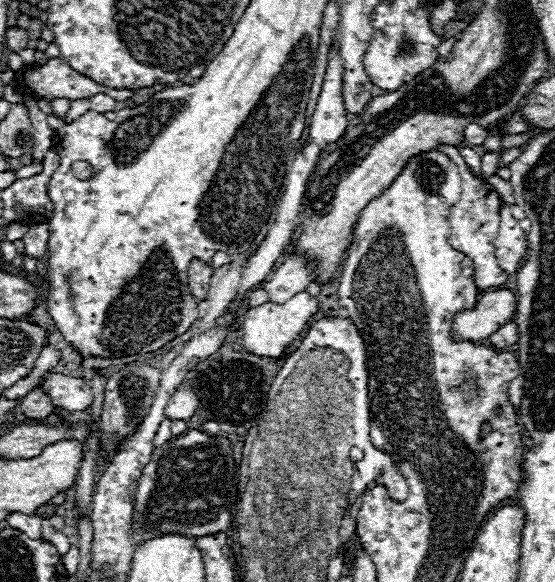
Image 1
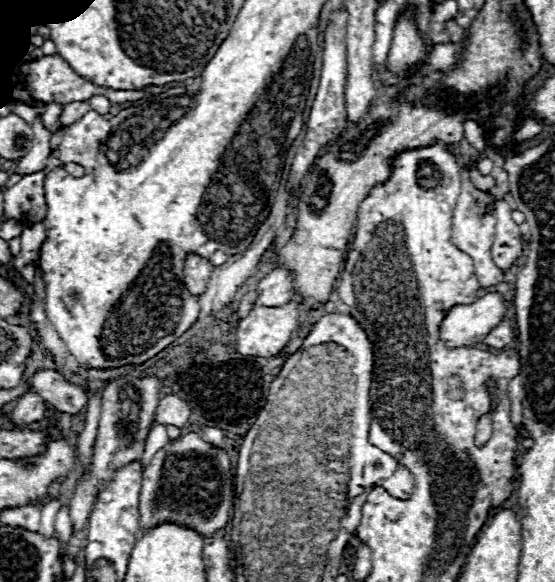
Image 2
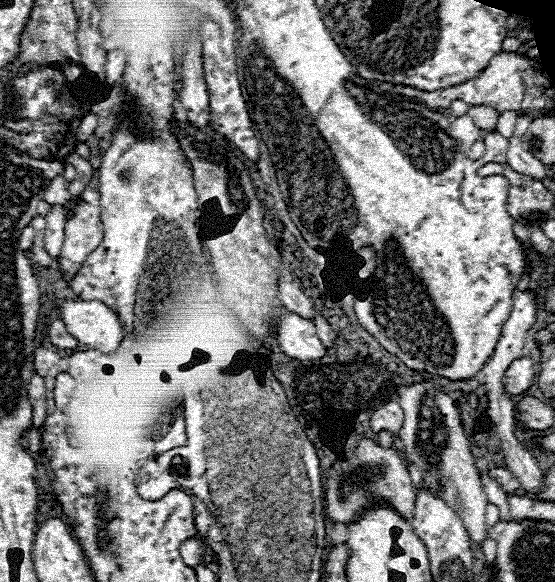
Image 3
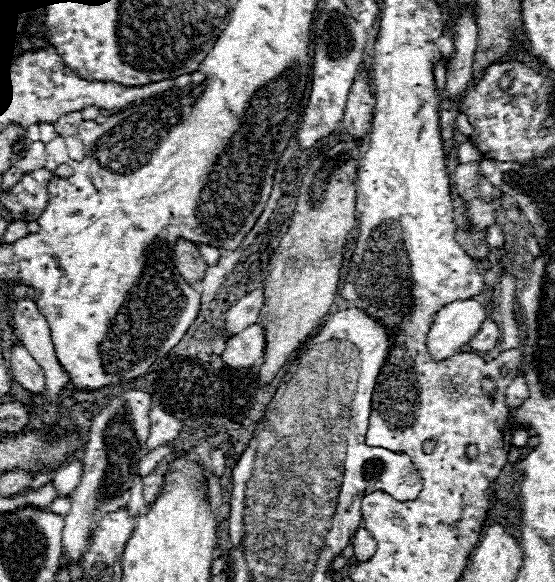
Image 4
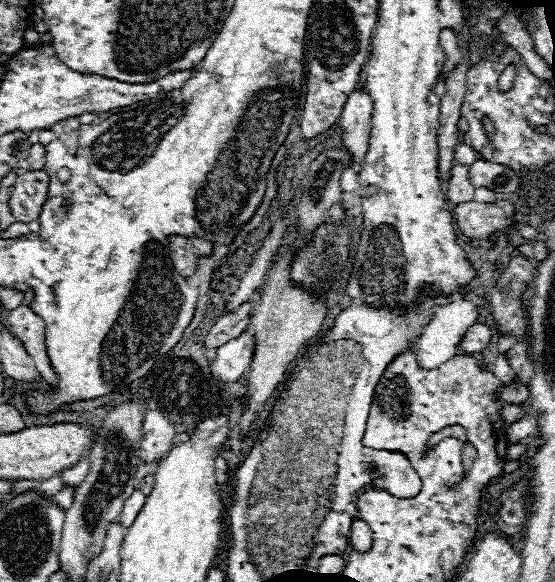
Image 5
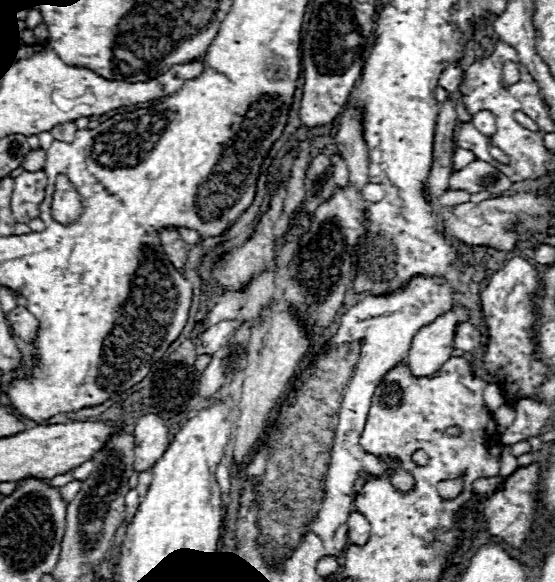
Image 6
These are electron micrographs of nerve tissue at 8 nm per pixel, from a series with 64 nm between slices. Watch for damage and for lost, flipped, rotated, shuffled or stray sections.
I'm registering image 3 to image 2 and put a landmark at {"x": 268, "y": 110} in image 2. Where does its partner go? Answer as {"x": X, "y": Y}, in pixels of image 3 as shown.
{"x": 286, "y": 110}

